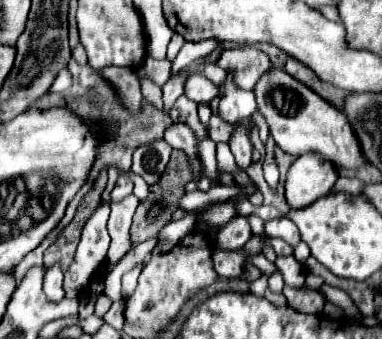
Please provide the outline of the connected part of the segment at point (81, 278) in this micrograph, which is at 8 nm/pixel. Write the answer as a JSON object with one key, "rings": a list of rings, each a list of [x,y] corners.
{"rings":[[[99,203],[93,211],[91,219],[83,225],[81,243],[75,253],[75,263],[69,267],[65,275],[65,293],[67,297],[77,297],[87,283],[91,281],[93,271],[99,263],[105,261],[109,249],[109,235],[107,235],[107,219],[109,219],[109,203]]]}

